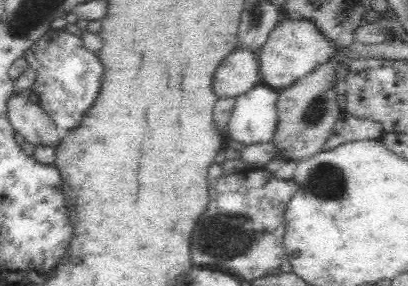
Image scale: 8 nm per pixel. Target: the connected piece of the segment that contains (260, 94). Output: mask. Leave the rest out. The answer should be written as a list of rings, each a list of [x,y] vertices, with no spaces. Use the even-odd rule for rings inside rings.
[[[260,83],[233,98],[226,137],[242,144],[270,142],[277,127],[279,89]]]

